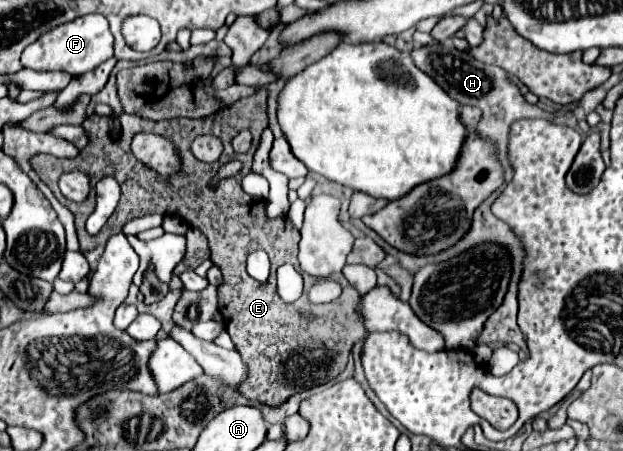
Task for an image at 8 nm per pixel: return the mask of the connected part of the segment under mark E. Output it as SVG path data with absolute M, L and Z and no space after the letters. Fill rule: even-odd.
M258 89L258 93L232 103L230 109L226 109L218 115L212 115L208 119L146 121L136 115L122 113L120 115L122 131L116 139L112 139L108 133L108 121L110 121L108 117L90 115L82 123L86 137L88 137L88 147L82 149L78 153L78 157L54 159L50 155L34 155L34 161L30 161L30 163L32 163L32 169L38 173L38 177L50 187L54 197L74 213L82 253L92 251L98 245L104 245L110 235L122 231L122 225L126 221L130 221L134 217L142 217L146 213L148 215L150 213L176 215L176 217L182 217L190 227L200 229L208 237L208 245L212 251L210 259L222 269L222 283L218 285L220 313L222 313L226 329L236 345L236 351L240 353L242 361L246 361L246 367L250 369L250 373L246 375L246 381L242 381L242 385L238 389L248 399L256 399L264 405L276 407L276 405L284 403L296 391L310 389L320 383L328 383L334 377L338 377L340 371L344 371L354 343L358 343L366 331L362 325L362 317L358 317L358 301L360 301L360 295L364 297L370 289L376 287L376 273L374 273L374 269L364 267L364 265L346 265L342 271L344 275L338 273L338 275L330 277L342 285L342 295L340 295L340 299L326 303L326 305L314 305L308 301L308 289L318 281L316 277L310 277L310 275L304 275L304 281L306 281L304 293L298 301L284 303L278 297L276 269L280 267L280 263L292 263L298 267L300 231L292 225L292 221L288 217L270 219L266 215L266 201L260 197L246 195L240 187L244 175L248 175L252 169L252 157L254 157L254 151L260 143L260 135L268 127L266 99L268 99L268 91ZM242 129L248 129L252 133L254 147L248 153L238 155L232 151L230 141ZM138 131L156 133L156 135L162 135L162 137L168 137L170 141L174 141L174 145L180 147L182 169L176 175L164 177L164 175L156 173L154 169L146 167L144 163L140 163L130 151L130 141ZM198 135L220 137L224 151L216 163L202 163L188 149L188 145ZM228 157L240 159L244 163L244 169L236 177L222 179L218 183L218 187L212 189L210 179L218 173L220 165L228 163ZM78 169L86 171L92 177L92 193L84 203L66 201L58 189L58 177L64 171L68 173L68 171L78 171ZM102 177L114 177L122 189L122 195L120 195L116 211L112 213L108 223L102 227L102 231L98 235L88 235L84 229L84 223L96 207L94 187ZM255 249L263 249L268 253L268 257L272 257L272 271L270 271L270 279L266 283L254 281L246 272L247 257ZM300 351L302 353L304 351L324 351L322 363L310 365L308 361L304 361L306 365L302 365L302 361L298 361Z

